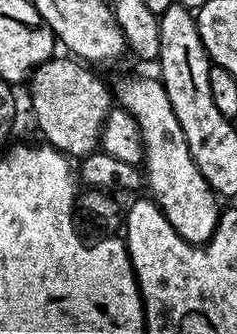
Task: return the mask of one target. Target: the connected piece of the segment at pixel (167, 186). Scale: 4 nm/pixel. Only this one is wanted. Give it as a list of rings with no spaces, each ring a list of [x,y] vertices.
[[[122,79],[116,89],[116,99],[120,106],[134,118],[136,125],[142,134],[142,153],[144,156],[144,183],[148,188],[164,217],[180,233],[180,237],[189,243],[204,245],[214,235],[218,228],[218,216],[220,214],[219,196],[212,190],[208,181],[201,176],[200,169],[196,167],[196,161],[189,153],[188,143],[184,141],[184,129],[180,129],[180,121],[176,121],[176,113],[172,113],[172,101],[168,101],[168,93],[162,88],[161,82],[154,79]]]

